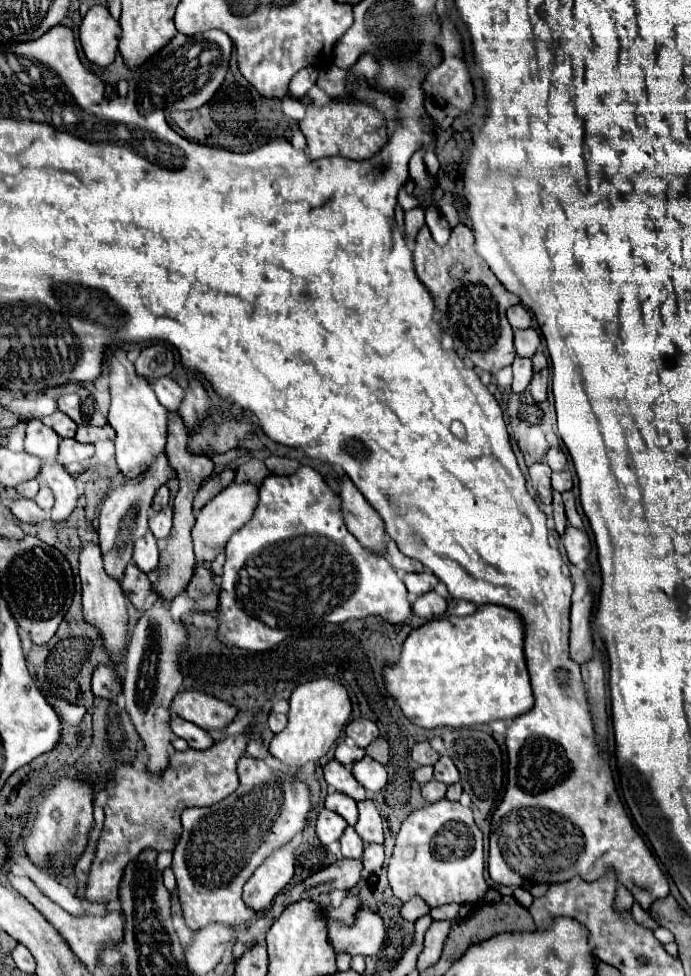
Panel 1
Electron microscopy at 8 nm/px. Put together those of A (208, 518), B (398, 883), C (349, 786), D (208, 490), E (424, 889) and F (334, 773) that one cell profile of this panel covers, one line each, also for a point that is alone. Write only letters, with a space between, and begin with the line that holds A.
A
B E
C F
D

